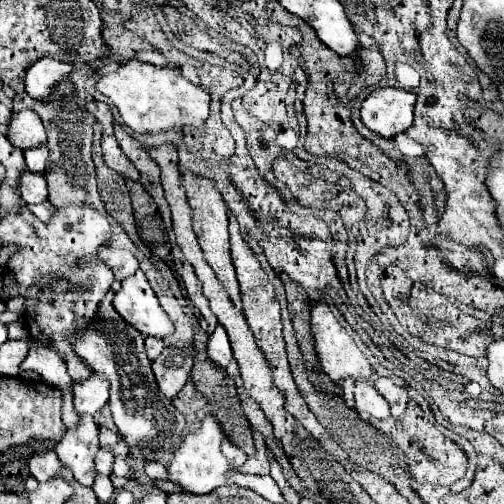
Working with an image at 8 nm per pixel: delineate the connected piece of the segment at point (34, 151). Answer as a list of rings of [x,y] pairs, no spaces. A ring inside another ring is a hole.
[[[37,146],[37,148],[29,148],[25,150],[25,162],[27,162],[27,170],[29,172],[37,172],[43,174],[45,172],[45,164],[49,158],[49,150],[47,146]]]

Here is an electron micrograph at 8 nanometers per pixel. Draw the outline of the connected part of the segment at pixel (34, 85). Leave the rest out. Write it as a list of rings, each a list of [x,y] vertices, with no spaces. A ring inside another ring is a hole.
[[[41,58],[37,60],[29,70],[27,70],[27,78],[25,78],[25,92],[31,98],[43,100],[51,94],[51,90],[67,76],[71,74],[73,64],[65,64],[59,60],[51,60],[51,58]]]

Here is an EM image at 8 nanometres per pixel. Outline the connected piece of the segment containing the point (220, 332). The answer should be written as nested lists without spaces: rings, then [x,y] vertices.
[[[221,324],[215,328],[215,332],[207,340],[207,356],[215,364],[219,364],[221,368],[225,368],[233,360],[229,338],[227,338],[227,332],[225,332],[225,328]]]

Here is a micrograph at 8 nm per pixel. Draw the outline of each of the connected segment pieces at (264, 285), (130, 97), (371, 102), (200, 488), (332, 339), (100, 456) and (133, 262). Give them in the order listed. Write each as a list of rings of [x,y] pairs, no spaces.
[[[229,216],[229,234],[231,234],[231,256],[233,256],[233,264],[237,270],[237,280],[241,286],[241,300],[243,300],[243,314],[247,318],[247,324],[255,336],[255,342],[259,346],[259,350],[265,354],[265,360],[273,372],[273,382],[275,388],[285,396],[285,410],[297,418],[297,422],[329,452],[329,454],[343,454],[343,450],[327,436],[325,428],[315,420],[313,412],[307,408],[305,400],[301,398],[291,370],[289,370],[289,362],[287,362],[287,352],[285,352],[285,342],[283,342],[283,334],[281,334],[281,314],[279,314],[279,302],[275,298],[275,290],[267,280],[267,274],[263,272],[259,260],[255,258],[255,254],[245,246],[243,236],[239,232],[239,224],[235,220],[235,216]]]
[[[129,60],[117,72],[103,76],[97,82],[97,90],[117,106],[123,124],[137,134],[159,134],[187,126],[197,128],[209,116],[209,92],[203,86],[191,84],[177,68],[155,68],[139,60]]]
[[[377,88],[363,100],[361,120],[369,130],[393,138],[413,124],[413,106],[413,92],[401,88]]]
[[[207,414],[199,426],[199,430],[195,430],[193,434],[189,434],[181,448],[173,454],[173,458],[167,462],[167,472],[169,472],[169,480],[179,482],[183,486],[185,492],[193,492],[193,494],[207,494],[219,486],[225,484],[233,484],[227,480],[227,470],[229,470],[229,462],[221,452],[221,440],[223,440],[223,432],[217,424],[217,420]]]
[[[319,300],[311,308],[311,334],[313,334],[313,340],[315,340],[315,352],[317,352],[321,370],[333,382],[341,382],[345,378],[367,380],[371,376],[371,364],[369,364],[369,360],[359,350],[359,346],[355,344],[355,340],[347,334],[347,330],[337,322],[337,318],[333,316],[333,312],[329,310],[329,306],[323,300]]]
[[[101,448],[101,450],[97,452],[95,466],[97,466],[97,472],[99,472],[99,474],[105,474],[105,476],[109,476],[109,474],[113,472],[113,454],[111,454],[109,450]]]
[[[111,246],[99,248],[97,258],[99,258],[105,266],[109,266],[109,268],[113,270],[115,280],[123,280],[123,278],[135,274],[135,270],[139,268],[139,262],[137,262],[137,258],[135,258],[131,252],[127,252],[127,250],[117,250],[117,248],[111,248]]]

